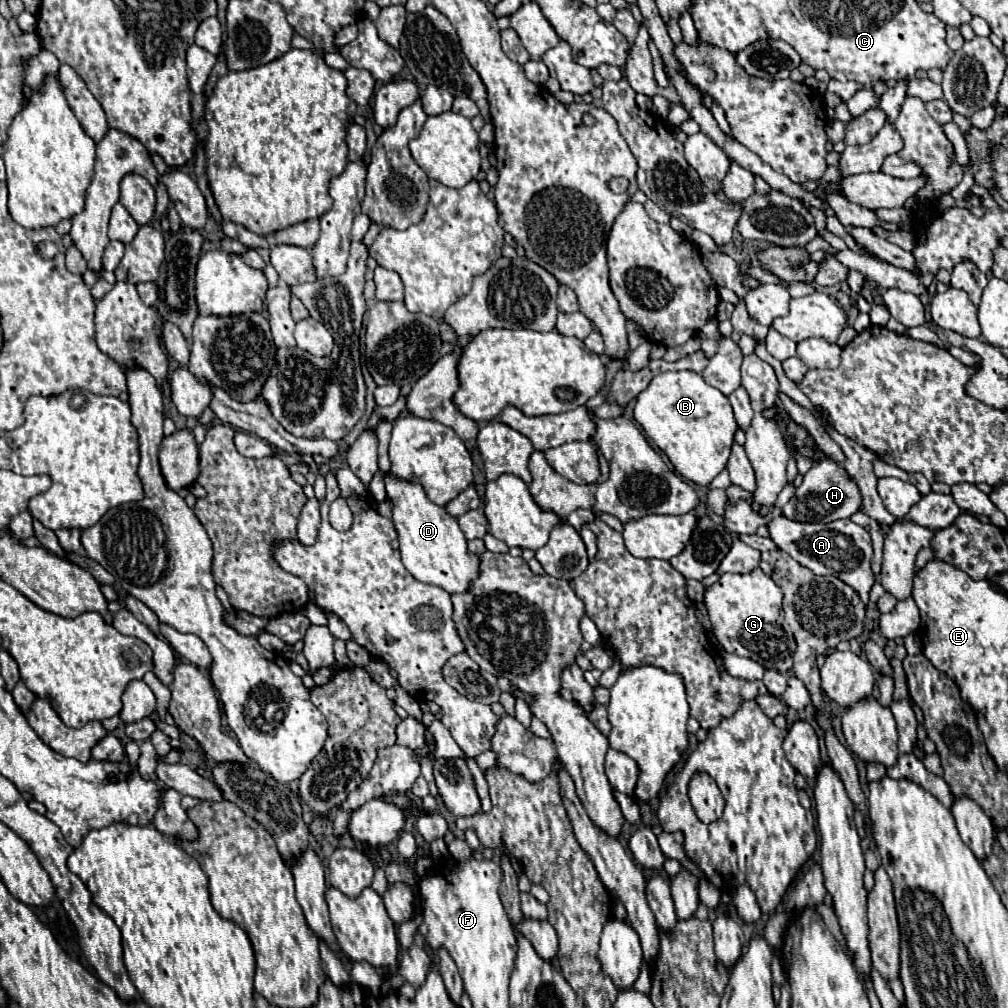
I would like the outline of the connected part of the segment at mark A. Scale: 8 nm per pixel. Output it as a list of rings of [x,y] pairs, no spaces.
[[[778,516],[768,524],[768,530],[770,538],[780,550],[788,552],[800,564],[806,564],[806,568],[810,568],[814,574],[838,576],[860,594],[864,604],[868,604],[868,592],[874,584],[874,572],[870,568],[872,540],[866,528],[850,520],[834,520],[830,524],[802,524]]]

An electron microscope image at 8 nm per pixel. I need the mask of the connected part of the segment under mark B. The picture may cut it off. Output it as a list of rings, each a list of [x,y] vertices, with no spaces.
[[[664,372],[654,376],[648,388],[642,390],[636,398],[634,420],[644,428],[652,442],[670,458],[674,470],[682,474],[686,480],[700,486],[708,486],[726,468],[730,446],[734,442],[734,432],[738,430],[728,398],[720,390],[706,384],[704,378],[696,372]]]

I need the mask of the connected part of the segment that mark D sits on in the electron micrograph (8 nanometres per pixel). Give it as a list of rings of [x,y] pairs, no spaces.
[[[390,474],[386,480],[386,496],[392,500],[392,520],[398,530],[402,562],[406,570],[420,582],[440,586],[448,594],[470,590],[470,582],[480,576],[480,558],[466,546],[466,538],[458,522],[442,508],[430,502],[420,484],[400,482]]]

